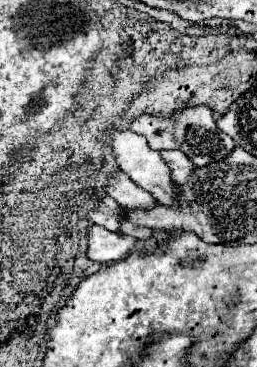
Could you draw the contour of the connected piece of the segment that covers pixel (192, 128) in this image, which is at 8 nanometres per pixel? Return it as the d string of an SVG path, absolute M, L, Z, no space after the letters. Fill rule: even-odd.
M207 105L187 107L179 111L177 115L173 115L173 119L157 119L151 115L141 115L139 119L131 123L131 131L143 135L147 143L151 145L151 149L183 151L195 163L195 167L205 167L211 161L221 161L223 157L227 157L227 153L231 153L231 149L235 149L233 139L227 137L225 133L219 133L215 119L213 119L213 111Z

